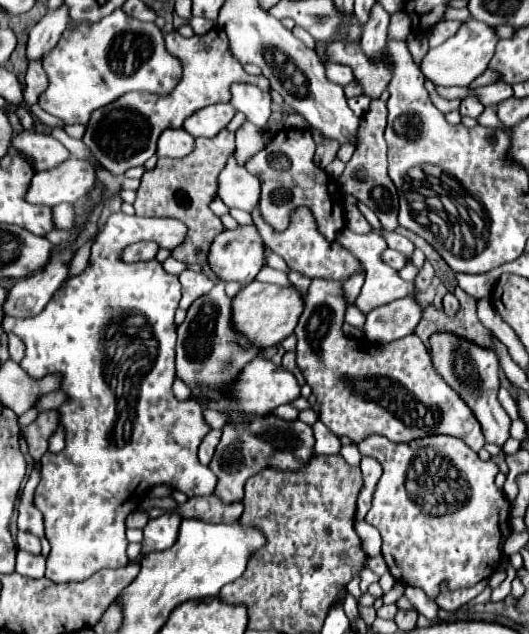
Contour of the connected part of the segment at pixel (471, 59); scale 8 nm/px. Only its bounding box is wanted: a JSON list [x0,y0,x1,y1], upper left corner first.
[420,19,498,87]

